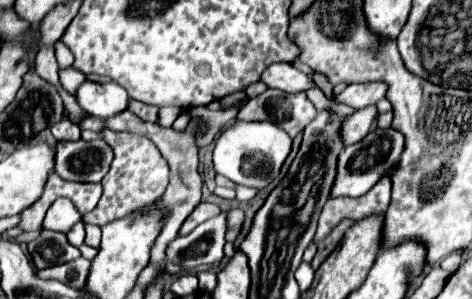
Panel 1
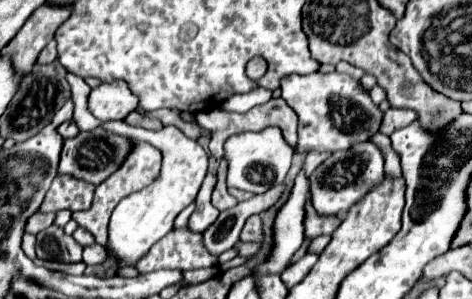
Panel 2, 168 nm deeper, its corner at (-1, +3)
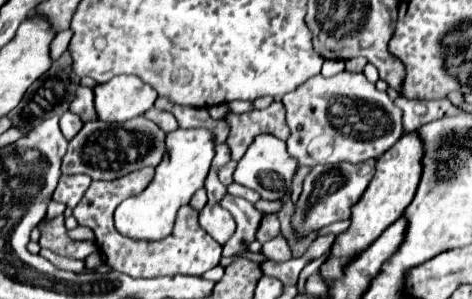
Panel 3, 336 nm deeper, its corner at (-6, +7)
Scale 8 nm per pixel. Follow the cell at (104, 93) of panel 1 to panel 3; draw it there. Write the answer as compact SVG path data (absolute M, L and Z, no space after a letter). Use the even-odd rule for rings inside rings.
M119 75L95 89L95 109L103 121L129 121L153 107L157 93L139 77Z

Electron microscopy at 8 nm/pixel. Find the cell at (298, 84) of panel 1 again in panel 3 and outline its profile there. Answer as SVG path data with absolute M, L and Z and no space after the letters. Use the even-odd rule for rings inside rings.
M343 71L333 77L315 75L299 89L283 95L287 109L287 125L291 135L287 151L299 165L337 165L337 163L363 163L379 159L403 135L403 111L389 99L387 93L377 91L363 73Z

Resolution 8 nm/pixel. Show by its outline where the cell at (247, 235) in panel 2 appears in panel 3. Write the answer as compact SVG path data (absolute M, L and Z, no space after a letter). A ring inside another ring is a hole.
M263 215L263 221L261 221L259 233L257 233L257 241L267 243L269 239L273 239L277 235L279 235L279 219L277 219L277 215Z

